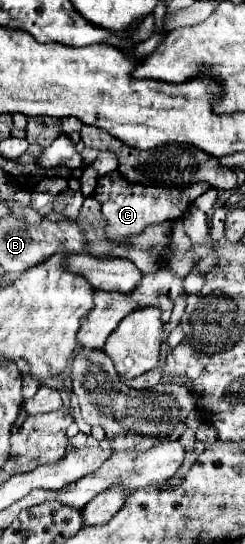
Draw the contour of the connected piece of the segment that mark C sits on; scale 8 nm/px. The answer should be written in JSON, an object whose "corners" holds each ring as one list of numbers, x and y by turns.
{"corners":[[119,170,111,172,109,176,97,178,97,188,95,188,95,200,101,204,103,218,107,220,107,238,119,246,127,242,133,236,139,236,147,226,163,224,171,218,179,218,185,214,189,208,191,200,185,196,175,196,171,190,161,188,161,186,143,186,143,184,133,184,125,180]]}

